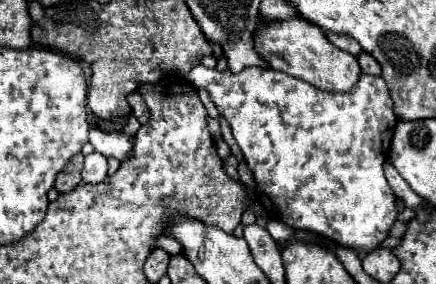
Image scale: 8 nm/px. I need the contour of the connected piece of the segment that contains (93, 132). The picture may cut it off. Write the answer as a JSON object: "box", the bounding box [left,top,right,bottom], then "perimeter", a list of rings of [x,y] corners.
{"box":[90,129,132,161],"perimeter":[[[90,129],[90,143],[104,157],[116,157],[118,161],[126,159],[132,149],[132,137],[122,133],[104,133],[100,129]]]}

